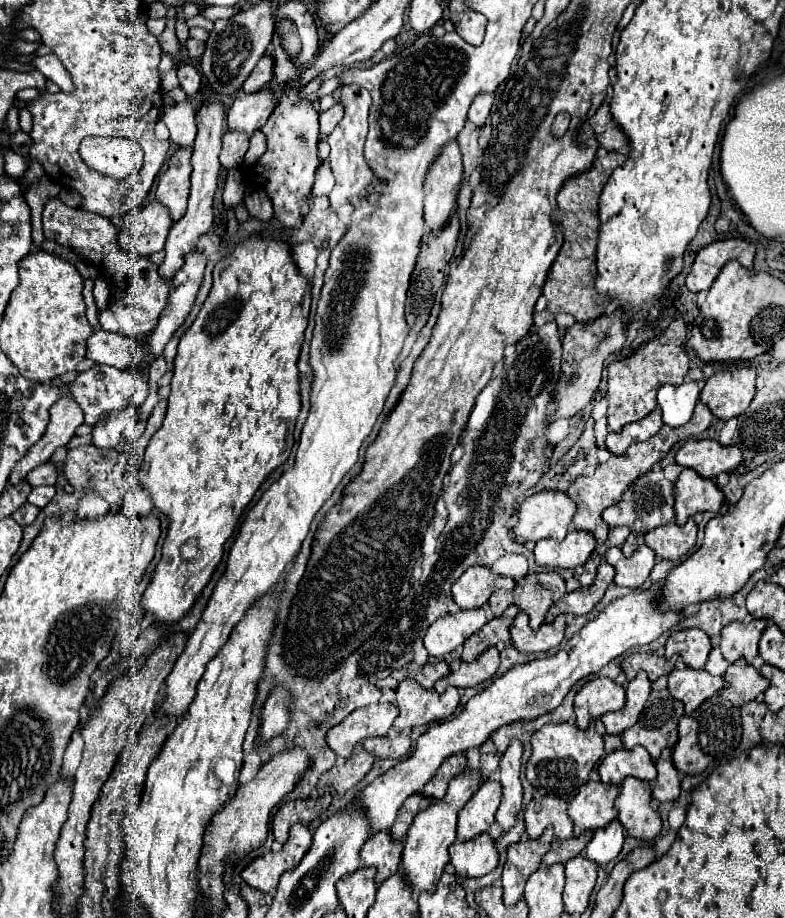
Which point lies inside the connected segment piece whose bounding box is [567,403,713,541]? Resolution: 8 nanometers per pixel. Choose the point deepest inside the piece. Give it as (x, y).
(593, 494)

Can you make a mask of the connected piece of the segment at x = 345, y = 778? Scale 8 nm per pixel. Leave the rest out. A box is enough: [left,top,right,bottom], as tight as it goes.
[325,745,375,795]

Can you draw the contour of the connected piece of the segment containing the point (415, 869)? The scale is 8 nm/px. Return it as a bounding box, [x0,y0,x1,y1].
[401,769,481,891]

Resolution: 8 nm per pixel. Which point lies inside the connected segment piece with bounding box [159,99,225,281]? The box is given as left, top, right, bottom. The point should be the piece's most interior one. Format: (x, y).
(182, 238)

